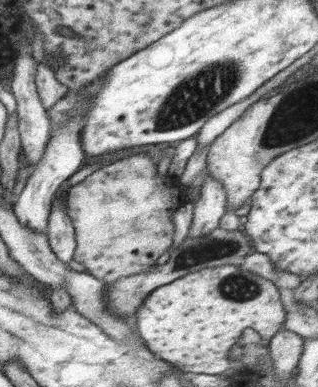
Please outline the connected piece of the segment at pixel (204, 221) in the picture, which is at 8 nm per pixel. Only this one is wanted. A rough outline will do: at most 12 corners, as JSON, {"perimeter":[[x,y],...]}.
{"perimeter":[[207,175],[188,236],[207,235],[226,208],[224,185]]}

